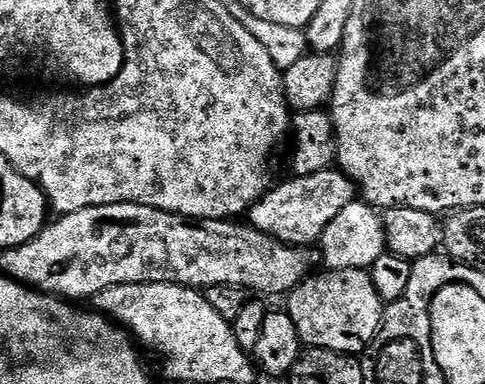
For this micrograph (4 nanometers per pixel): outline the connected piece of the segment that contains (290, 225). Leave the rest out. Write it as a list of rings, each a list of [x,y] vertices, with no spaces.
[[[325,169],[318,173],[309,175],[292,175],[288,180],[279,187],[273,186],[263,197],[252,204],[246,212],[247,222],[263,235],[268,235],[272,239],[278,240],[279,243],[289,243],[291,247],[307,248],[319,240],[326,225],[346,209],[346,205],[354,202],[354,185],[343,172],[338,169]]]

